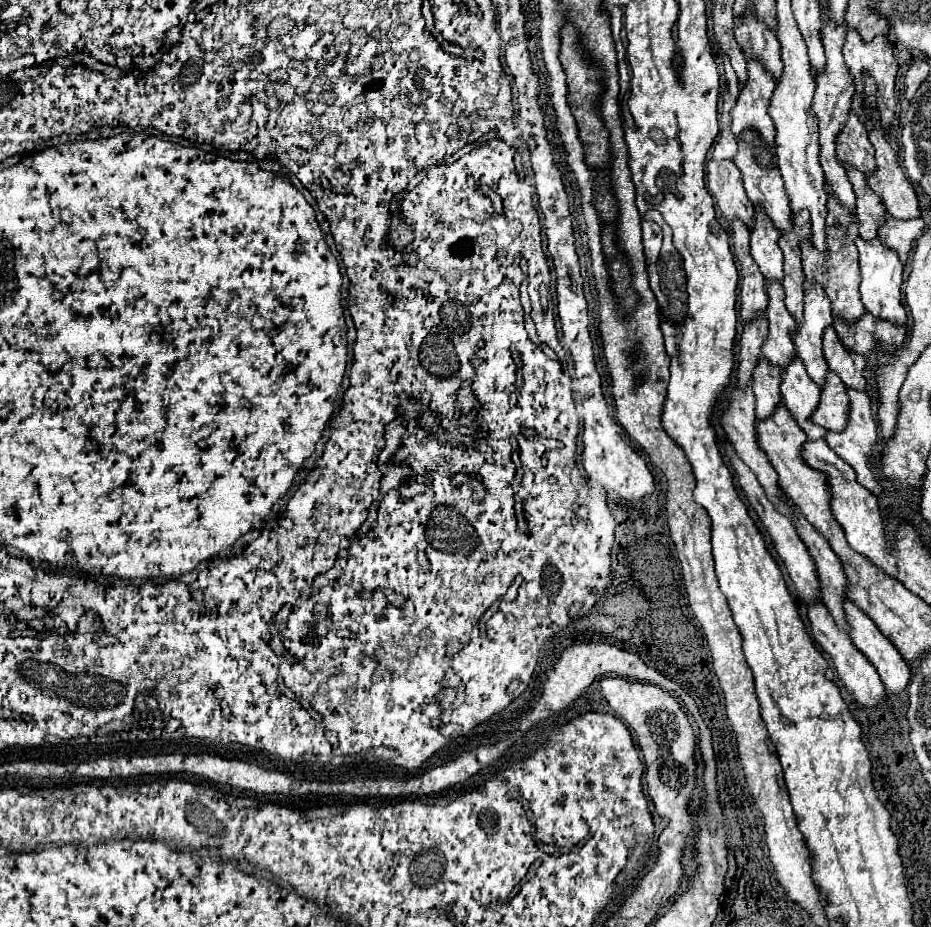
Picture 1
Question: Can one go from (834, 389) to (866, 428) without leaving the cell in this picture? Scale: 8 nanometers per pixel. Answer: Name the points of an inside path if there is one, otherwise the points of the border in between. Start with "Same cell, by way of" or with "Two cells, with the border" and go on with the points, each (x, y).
Two cells, with the border (828, 431), (843, 432), (843, 430), (847, 427), (849, 409), (849, 401), (847, 394), (848, 389)

